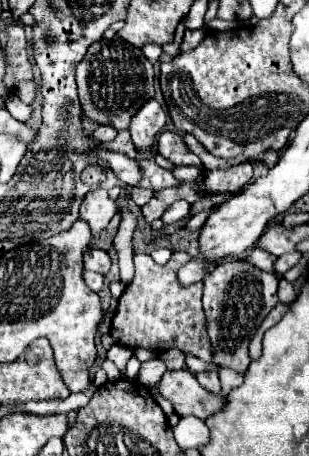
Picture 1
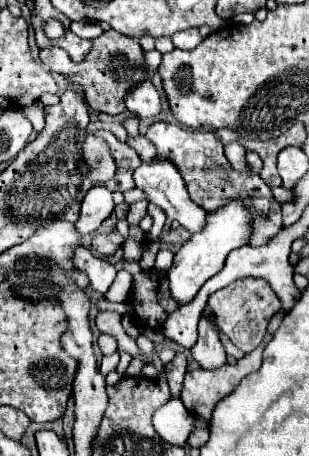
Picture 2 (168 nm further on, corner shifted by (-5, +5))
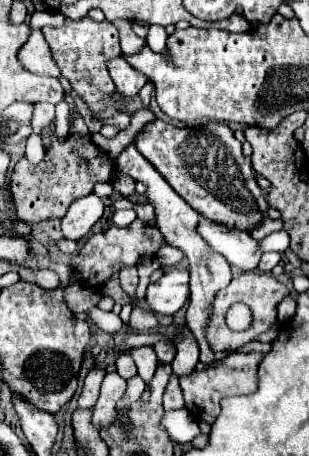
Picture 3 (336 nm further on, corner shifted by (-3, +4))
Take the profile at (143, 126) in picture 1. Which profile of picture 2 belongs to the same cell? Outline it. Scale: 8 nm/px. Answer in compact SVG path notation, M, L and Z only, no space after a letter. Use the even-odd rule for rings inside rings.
M143 81L125 95L127 109L137 117L155 117L161 113L161 99L151 81Z

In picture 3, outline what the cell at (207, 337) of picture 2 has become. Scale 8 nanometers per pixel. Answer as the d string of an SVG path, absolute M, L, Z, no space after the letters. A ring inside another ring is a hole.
M131 144L129 148L125 148L117 158L115 158L115 166L121 168L123 174L133 176L133 180L141 180L147 184L147 196L155 208L157 214L157 228L161 230L161 234L165 236L165 240L179 248L181 252L185 252L187 260L189 260L189 268L191 272L191 298L189 298L189 308L187 308L187 326L193 330L199 348L201 348L201 362L203 364L213 364L215 362L215 352L209 348L207 342L207 324L209 324L209 316L211 316L211 304L213 304L213 296L215 292L219 292L221 288L225 288L231 280L231 268L229 262L221 256L221 254L213 254L211 248L207 246L207 242L195 232L195 226L201 218L201 214L197 210L193 210L165 180L163 176L137 152L137 148Z

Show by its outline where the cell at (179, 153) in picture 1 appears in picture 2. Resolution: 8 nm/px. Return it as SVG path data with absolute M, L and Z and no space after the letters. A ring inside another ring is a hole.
M157 121L149 127L145 137L157 147L157 161L171 161L183 179L187 181L187 189L193 197L193 201L201 203L205 211L217 211L219 207L239 201L245 203L251 209L261 209L261 213L255 213L251 219L251 233L249 233L249 245L263 245L273 235L281 231L281 203L277 203L271 195L271 189L263 183L263 179L247 167L245 171L235 171L231 163L227 161L223 153L223 143L217 139L213 131L187 131L179 125L171 125L165 121Z

